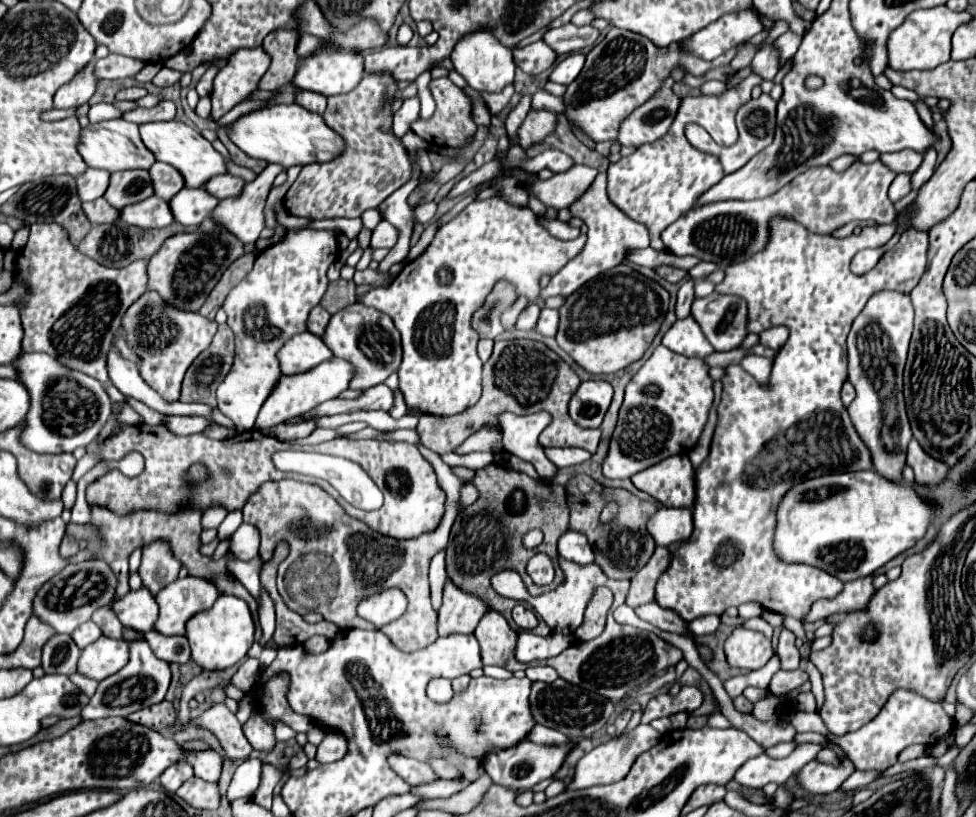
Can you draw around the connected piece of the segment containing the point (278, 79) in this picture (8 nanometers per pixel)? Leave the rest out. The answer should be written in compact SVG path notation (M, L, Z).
M270 33L264 39L262 49L270 55L270 67L258 83L260 89L274 91L294 77L298 65L298 57L294 53L296 41L298 33Z

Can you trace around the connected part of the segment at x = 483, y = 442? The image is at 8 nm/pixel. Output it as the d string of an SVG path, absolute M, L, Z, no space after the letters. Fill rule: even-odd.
M484 425L478 431L474 431L462 445L456 449L456 453L472 453L472 451L504 451L502 445L502 429L498 425Z

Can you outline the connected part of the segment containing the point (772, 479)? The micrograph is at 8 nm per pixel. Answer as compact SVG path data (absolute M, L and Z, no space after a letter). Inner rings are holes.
M774 219L772 237L764 253L726 269L726 277L716 285L720 295L742 297L748 305L748 332L761 333L770 327L784 325L790 335L784 347L774 357L774 367L770 375L770 387L760 387L752 375L748 375L740 365L726 367L724 393L718 407L718 425L714 431L712 447L708 459L696 469L696 505L694 513L694 533L688 541L670 545L672 565L668 573L660 577L656 585L656 603L674 609L686 621L702 615L722 615L728 607L738 607L746 601L758 601L764 609L774 613L792 615L802 621L810 607L818 599L834 599L844 583L822 569L784 563L774 553L774 529L776 529L776 509L784 495L798 483L816 479L828 473L874 469L872 455L866 443L854 429L848 409L840 401L840 389L846 381L846 335L854 317L864 309L866 301L878 291L900 291L910 293L920 281L926 269L926 249L928 233L908 231L900 237L898 245L884 253L880 263L866 275L850 273L850 259L860 249L884 245L896 231L896 225L874 225L862 229L860 235L850 235L836 239L832 235L812 235L796 221ZM832 433L836 433L836 449L832 453Z

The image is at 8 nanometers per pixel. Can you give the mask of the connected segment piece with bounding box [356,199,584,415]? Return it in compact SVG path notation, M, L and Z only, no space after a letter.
M496 199L472 201L460 215L438 229L428 249L418 259L410 261L410 265L406 265L388 287L378 287L358 297L356 303L380 309L390 315L402 335L404 359L398 369L398 377L406 403L424 409L424 413L444 415L456 415L474 407L480 399L482 375L482 361L477 351L479 336L472 329L474 313L486 303L488 293L498 281L514 285L518 297L534 301L540 289L538 279L542 275L556 273L556 269L566 265L582 247L584 237L576 241L554 239L548 231L536 225L536 215L528 209L512 209L512 205L504 205L504 201Z

